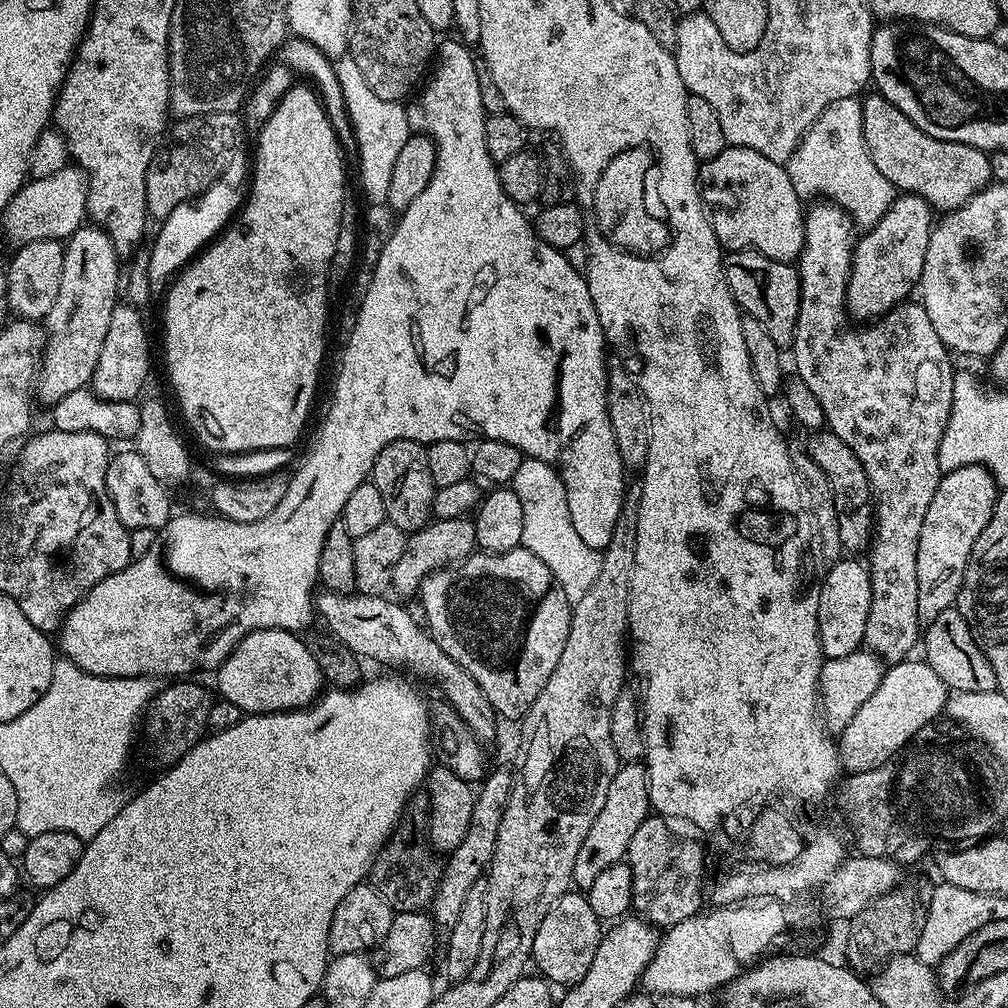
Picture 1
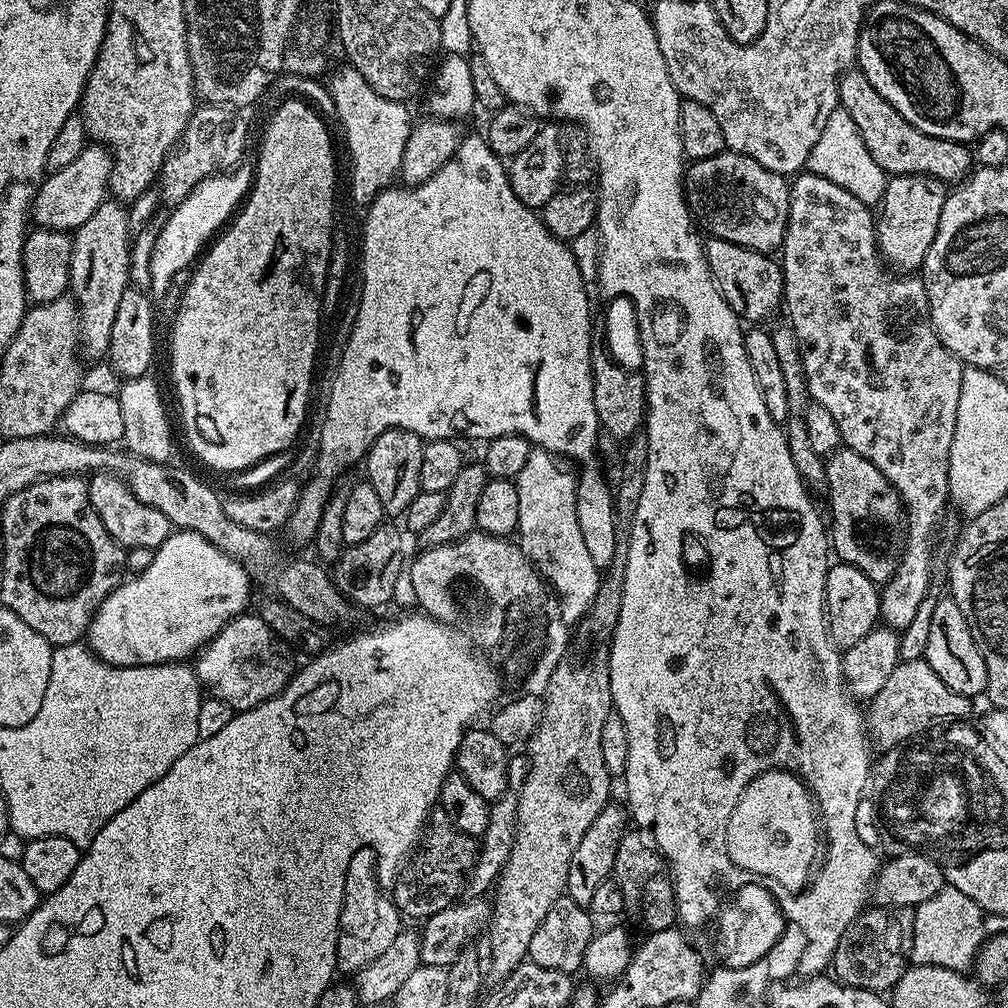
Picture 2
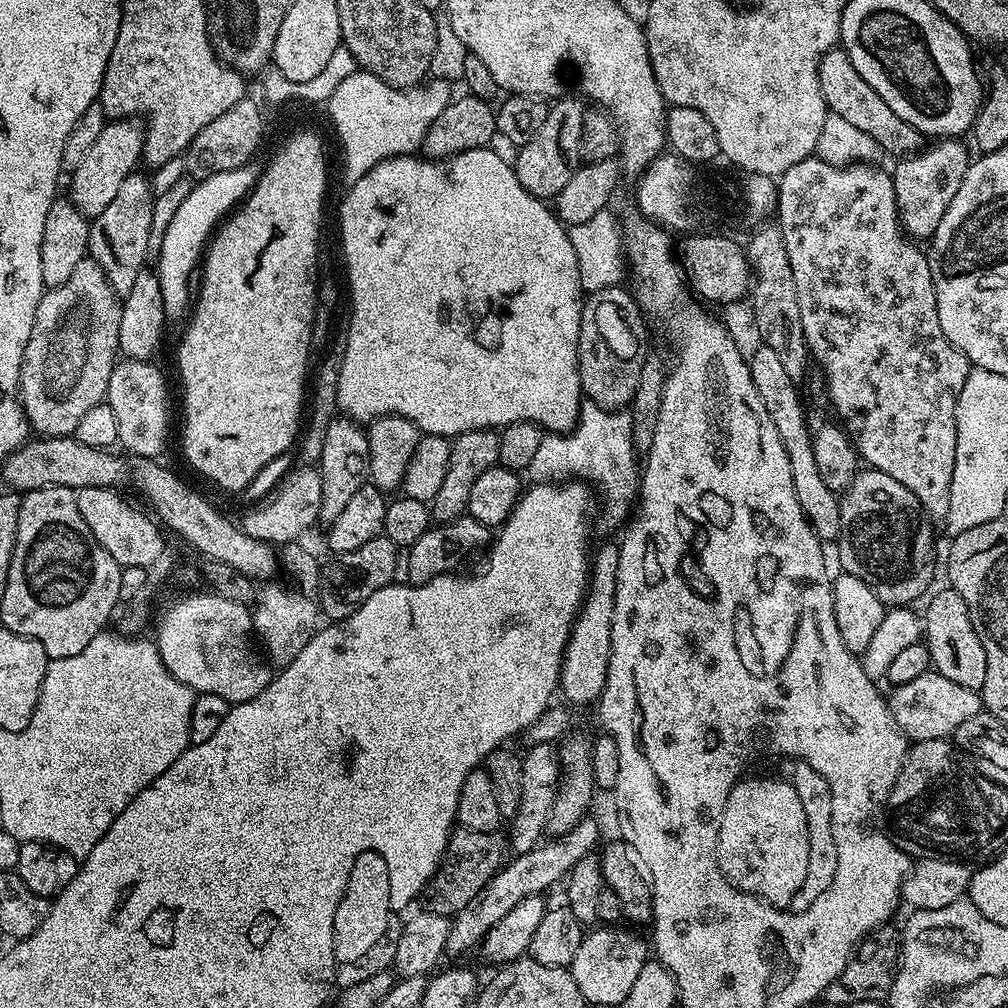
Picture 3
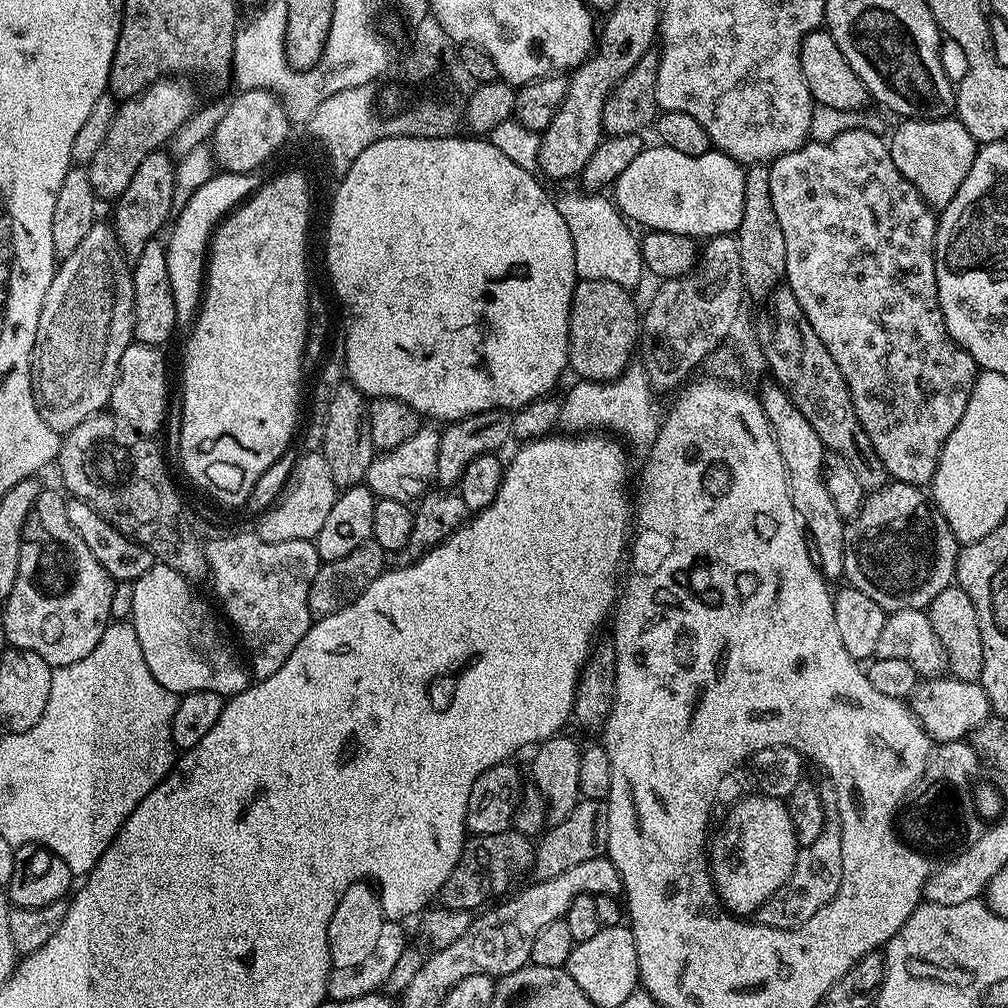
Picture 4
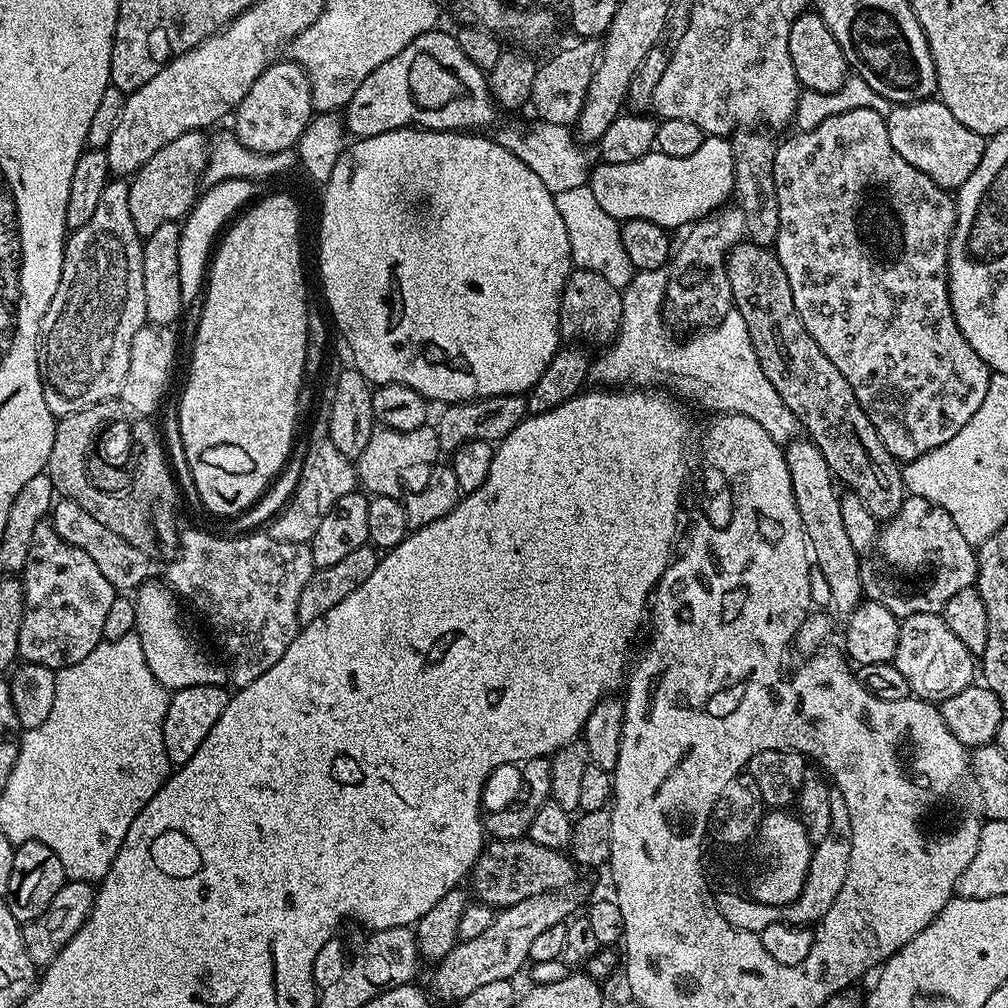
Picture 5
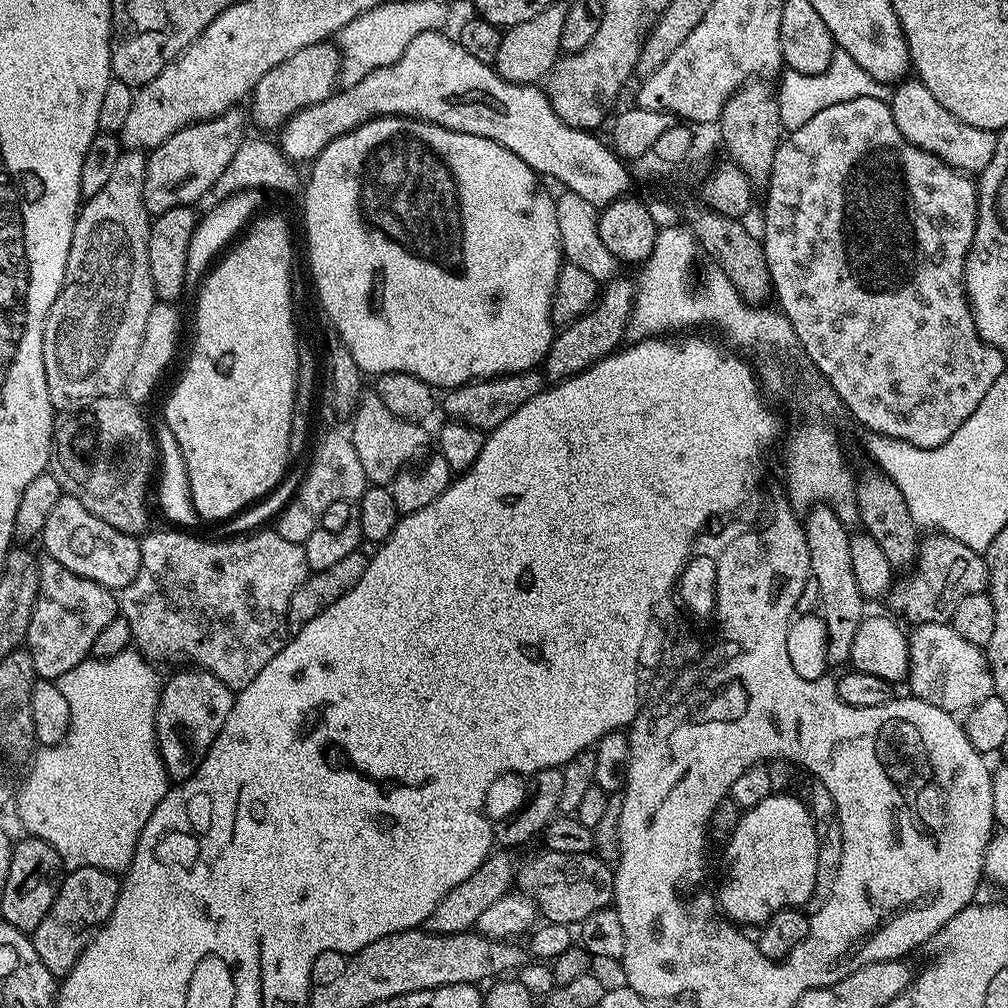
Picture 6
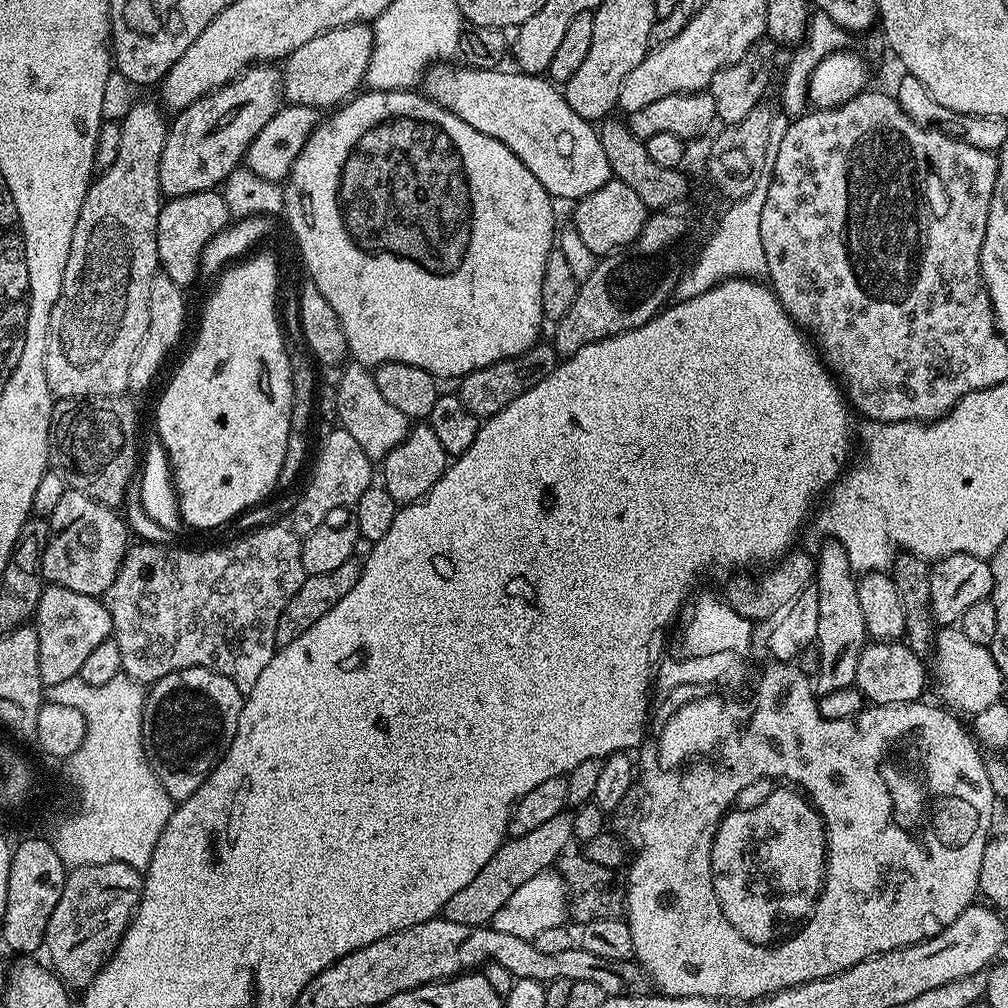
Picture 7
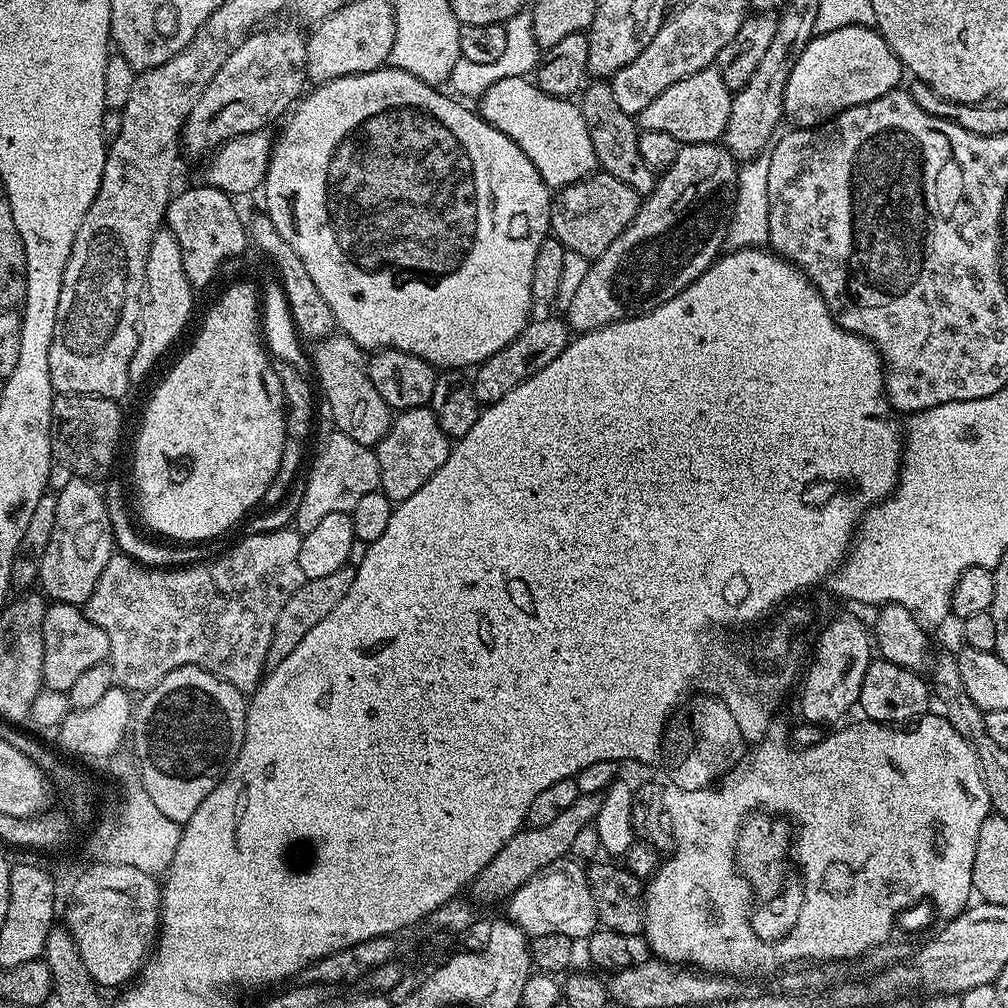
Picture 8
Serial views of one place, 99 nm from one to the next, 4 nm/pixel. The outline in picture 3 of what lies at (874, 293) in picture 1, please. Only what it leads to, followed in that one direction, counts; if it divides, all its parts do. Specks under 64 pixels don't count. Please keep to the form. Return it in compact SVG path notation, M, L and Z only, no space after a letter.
M940 138L923 150L895 161L896 169L890 172L894 182L894 198L900 226L909 236L931 238L938 230L938 222L942 222L942 214L946 214L950 198L954 198L958 186L962 186L962 178L966 178L970 155L964 142L960 138Z

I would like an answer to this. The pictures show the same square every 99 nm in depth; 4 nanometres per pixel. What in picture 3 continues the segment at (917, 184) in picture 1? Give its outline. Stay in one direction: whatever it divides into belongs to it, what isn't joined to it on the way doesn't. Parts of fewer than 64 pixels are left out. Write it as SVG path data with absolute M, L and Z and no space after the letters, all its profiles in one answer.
M837 46L828 51L820 60L818 66L818 86L822 86L822 98L826 102L829 113L851 122L858 130L870 134L874 142L885 152L893 152L893 157L903 158L911 156L923 149L926 144L925 137L910 122L898 118L882 98L878 98L878 90L858 74L854 62L845 54L843 47Z

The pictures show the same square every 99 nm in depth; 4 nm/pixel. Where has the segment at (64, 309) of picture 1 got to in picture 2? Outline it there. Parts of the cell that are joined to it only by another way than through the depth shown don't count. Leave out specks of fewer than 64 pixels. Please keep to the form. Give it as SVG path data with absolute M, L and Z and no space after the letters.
M105 198L102 206L98 206L98 210L94 210L94 214L90 214L90 218L86 218L86 222L82 222L82 226L77 228L72 236L72 253L70 254L70 282L68 287L70 289L71 299L75 300L77 308L80 310L80 339L82 341L83 351L92 360L103 361L108 354L108 347L110 346L110 329L114 326L114 314L118 310L118 302L122 299L122 294L130 286L128 271L130 270L131 250L130 231L128 232L128 212L123 203L117 202L112 198Z

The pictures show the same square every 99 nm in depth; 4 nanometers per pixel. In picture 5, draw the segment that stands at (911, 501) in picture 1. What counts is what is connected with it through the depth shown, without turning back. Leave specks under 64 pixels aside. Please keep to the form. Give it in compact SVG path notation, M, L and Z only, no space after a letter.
M876 108L846 110L842 114L826 118L826 122L822 122L822 126L814 126L814 130L805 132L796 130L793 133L793 136L786 137L784 141L781 139L777 143L774 154L774 190L778 190L778 238L774 251L778 262L782 262L782 270L786 270L786 278L790 282L790 294L794 294L794 306L798 310L798 314L802 318L802 326L806 326L810 338L814 338L814 342L818 342L818 346L822 346L822 354L826 354L826 358L830 358L830 362L834 362L834 366L838 366L838 370L842 370L842 378L846 378L846 382L850 382L850 386L854 390L854 398L858 398L862 410L866 410L866 418L870 418L870 422L874 422L874 430L878 430L878 438L882 438L882 446L886 446L886 450L890 450L890 454L898 462L919 460L922 454L950 442L950 438L954 438L954 434L958 434L958 430L962 430L962 426L966 426L966 422L970 422L970 418L974 418L978 406L982 406L982 398L986 398L986 390L990 386L990 378L993 375L988 364L982 362L982 358L978 358L978 354L974 354L974 346L970 346L970 342L966 342L962 330L958 330L958 322L954 318L954 310L950 306L948 240L956 225L956 201L953 193L949 189L939 188L930 178L926 178L926 174L922 174L922 170L910 166L910 162L906 162L906 158L902 158L902 154L898 154L898 150L894 150L894 146L890 146L888 121L885 113L883 111L880 113L880 110Z

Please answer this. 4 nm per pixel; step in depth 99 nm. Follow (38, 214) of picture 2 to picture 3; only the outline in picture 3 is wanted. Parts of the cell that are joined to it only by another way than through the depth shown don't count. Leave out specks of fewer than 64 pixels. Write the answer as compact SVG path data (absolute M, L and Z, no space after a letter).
M125 118L105 123L102 134L98 134L98 142L90 146L86 158L82 158L80 165L70 174L72 205L89 218L102 214L102 210L110 206L122 182L126 182L126 178L137 171L136 163L141 163L143 152L144 128L135 119Z

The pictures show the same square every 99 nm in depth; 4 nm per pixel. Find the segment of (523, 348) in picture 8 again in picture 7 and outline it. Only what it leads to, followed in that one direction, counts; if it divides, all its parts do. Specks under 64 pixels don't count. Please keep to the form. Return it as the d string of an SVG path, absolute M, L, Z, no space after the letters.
M537 342L533 348L514 358L506 358L502 362L482 366L482 370L474 370L469 376L463 377L459 381L460 389L458 389L462 406L466 406L470 414L481 418L491 418L502 410L506 410L506 406L514 402L514 398L522 398L526 390L538 386L538 382L542 382L542 378L550 375L558 363L558 353L555 347L551 343L544 343Z

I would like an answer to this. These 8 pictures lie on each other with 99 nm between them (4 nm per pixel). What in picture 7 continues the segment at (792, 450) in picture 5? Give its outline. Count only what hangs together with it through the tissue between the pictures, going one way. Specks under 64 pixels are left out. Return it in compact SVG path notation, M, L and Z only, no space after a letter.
M828 538L821 546L820 553L815 553L814 556L814 585L819 603L814 649L820 655L820 661L816 664L814 688L820 696L855 685L858 658L862 658L864 645L870 640L866 618L862 618L862 605L858 603L857 579L857 573L850 566L850 558L846 558L846 550L835 538Z

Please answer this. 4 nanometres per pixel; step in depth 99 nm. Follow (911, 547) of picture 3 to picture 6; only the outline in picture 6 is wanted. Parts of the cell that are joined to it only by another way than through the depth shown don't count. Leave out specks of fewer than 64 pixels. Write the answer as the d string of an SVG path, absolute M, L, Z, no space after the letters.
M928 534L923 537L919 541L915 563L907 574L901 576L904 577L901 580L899 577L893 583L892 590L886 597L886 604L893 608L891 611L901 621L909 620L909 625L912 626L949 623L954 614L954 606L958 606L962 598L970 598L970 594L978 594L988 587L985 557L956 541L954 537L943 534Z

